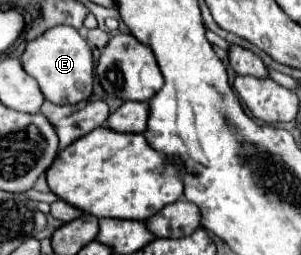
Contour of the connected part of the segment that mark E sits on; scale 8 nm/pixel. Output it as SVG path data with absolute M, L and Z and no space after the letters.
M52 27L38 39L30 41L22 55L22 67L30 77L38 81L44 97L56 105L76 105L78 101L88 99L92 95L92 47L74 27Z

